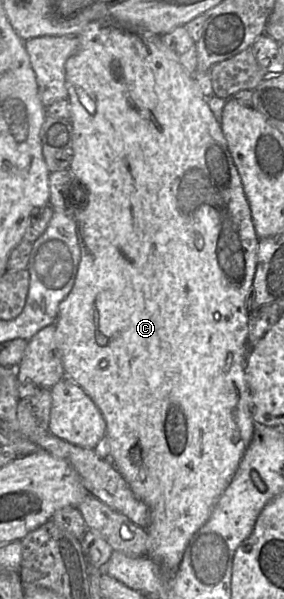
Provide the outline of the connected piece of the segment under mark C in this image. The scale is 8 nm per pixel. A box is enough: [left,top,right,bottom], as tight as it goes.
[55,18,260,576]

